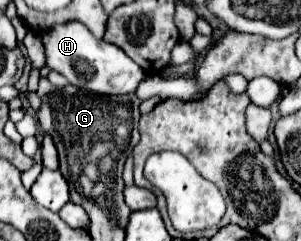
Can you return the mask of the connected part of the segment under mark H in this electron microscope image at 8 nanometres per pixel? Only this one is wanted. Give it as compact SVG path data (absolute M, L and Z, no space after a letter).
M76 20L54 24L46 32L42 32L42 44L46 48L46 66L50 70L68 78L72 86L78 86L96 94L104 94L104 96L130 94L136 90L140 80L146 78L144 70L140 70L140 66L136 66L124 54L124 50L104 42L102 38L96 38L82 22L76 22Z

